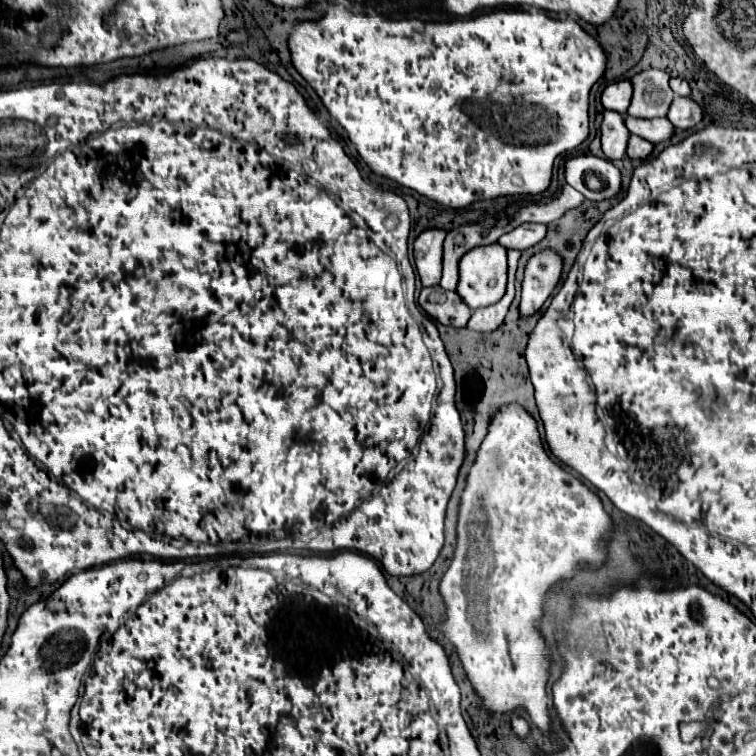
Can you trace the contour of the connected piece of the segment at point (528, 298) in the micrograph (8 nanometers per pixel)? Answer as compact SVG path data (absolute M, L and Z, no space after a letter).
M547 249L535 253L525 265L523 289L521 289L521 313L531 315L547 301L559 283L563 273L563 257L557 251Z

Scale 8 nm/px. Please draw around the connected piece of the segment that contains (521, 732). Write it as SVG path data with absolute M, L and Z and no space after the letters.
M511 713L511 729L515 735L519 735L521 739L525 739L531 733L529 723L519 715L519 713Z

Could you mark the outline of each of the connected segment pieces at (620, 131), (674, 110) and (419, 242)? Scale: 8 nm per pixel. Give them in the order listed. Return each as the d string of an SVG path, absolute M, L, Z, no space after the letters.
M605 111L603 121L601 121L601 147L603 153L609 161L617 161L625 157L625 147L629 139L629 131L623 123L621 113L615 111Z
M675 97L667 113L667 119L677 129L693 129L701 121L701 117L703 117L701 107L689 97Z
M429 227L413 241L413 257L417 273L425 287L437 285L441 279L441 255L445 235L447 235L445 229Z

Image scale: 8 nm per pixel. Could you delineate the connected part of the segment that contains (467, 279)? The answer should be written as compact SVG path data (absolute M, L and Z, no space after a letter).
M499 243L475 247L473 251L467 251L461 257L457 293L471 309L479 309L479 307L497 303L505 295L505 283L507 283L507 251Z

